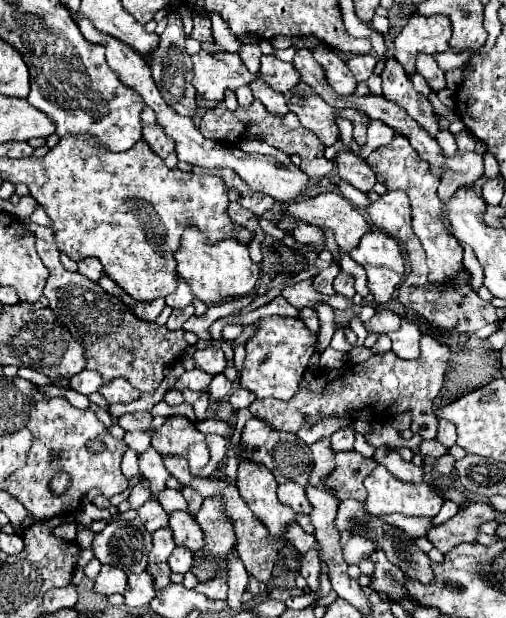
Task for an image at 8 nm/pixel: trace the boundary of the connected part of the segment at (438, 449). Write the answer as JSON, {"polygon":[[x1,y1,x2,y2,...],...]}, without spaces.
{"polygon":[[437,439,423,440,418,450,412,450,414,454,422,453,424,455,432,456,434,458,440,458,448,453,446,447,444,447]]}

